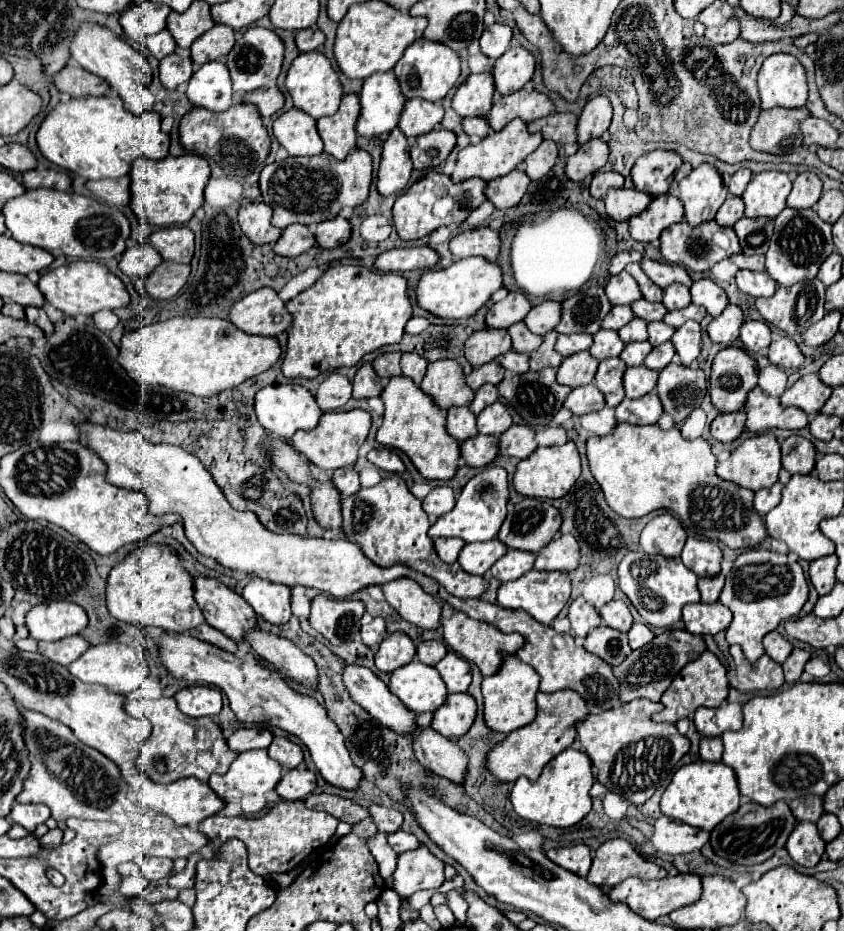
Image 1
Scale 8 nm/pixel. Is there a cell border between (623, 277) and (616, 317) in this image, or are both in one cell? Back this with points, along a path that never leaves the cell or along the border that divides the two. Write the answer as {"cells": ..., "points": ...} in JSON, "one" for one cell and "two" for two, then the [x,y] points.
{"cells":"two","points":[[613,307],[619,305],[630,305]]}

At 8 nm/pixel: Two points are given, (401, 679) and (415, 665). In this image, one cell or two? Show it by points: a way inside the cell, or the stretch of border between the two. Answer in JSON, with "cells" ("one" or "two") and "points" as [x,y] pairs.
{"cells":"one","points":[[408,673]]}

